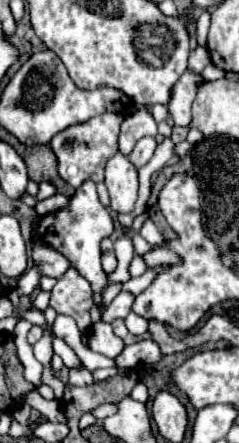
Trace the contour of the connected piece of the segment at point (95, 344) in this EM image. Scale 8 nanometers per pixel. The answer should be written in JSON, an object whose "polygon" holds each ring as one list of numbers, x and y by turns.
{"polygon":[[100,320,90,328,90,350,108,358,116,358,124,350,124,342,112,332,110,324]]}

